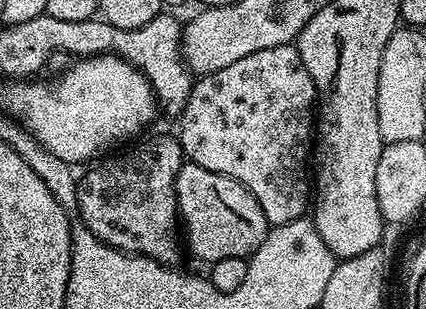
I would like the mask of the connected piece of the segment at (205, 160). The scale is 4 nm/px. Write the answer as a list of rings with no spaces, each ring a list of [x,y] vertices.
[[[294,44],[269,47],[265,51],[253,51],[253,55],[245,55],[245,59],[237,59],[237,63],[229,63],[229,67],[221,67],[212,73],[202,74],[192,84],[189,99],[185,103],[182,113],[178,114],[177,121],[179,121],[177,140],[179,146],[183,148],[184,158],[192,165],[205,167],[205,171],[213,171],[217,175],[237,179],[237,183],[245,186],[257,199],[257,203],[261,203],[261,211],[265,211],[268,226],[274,227],[300,220],[306,214],[303,213],[306,209],[308,212],[309,198],[313,193],[313,181],[309,176],[309,169],[307,173],[307,160],[310,157],[312,160],[313,157],[313,126],[317,121],[317,94],[313,79],[309,75],[309,71],[305,71],[305,63],[301,63],[301,55]]]

